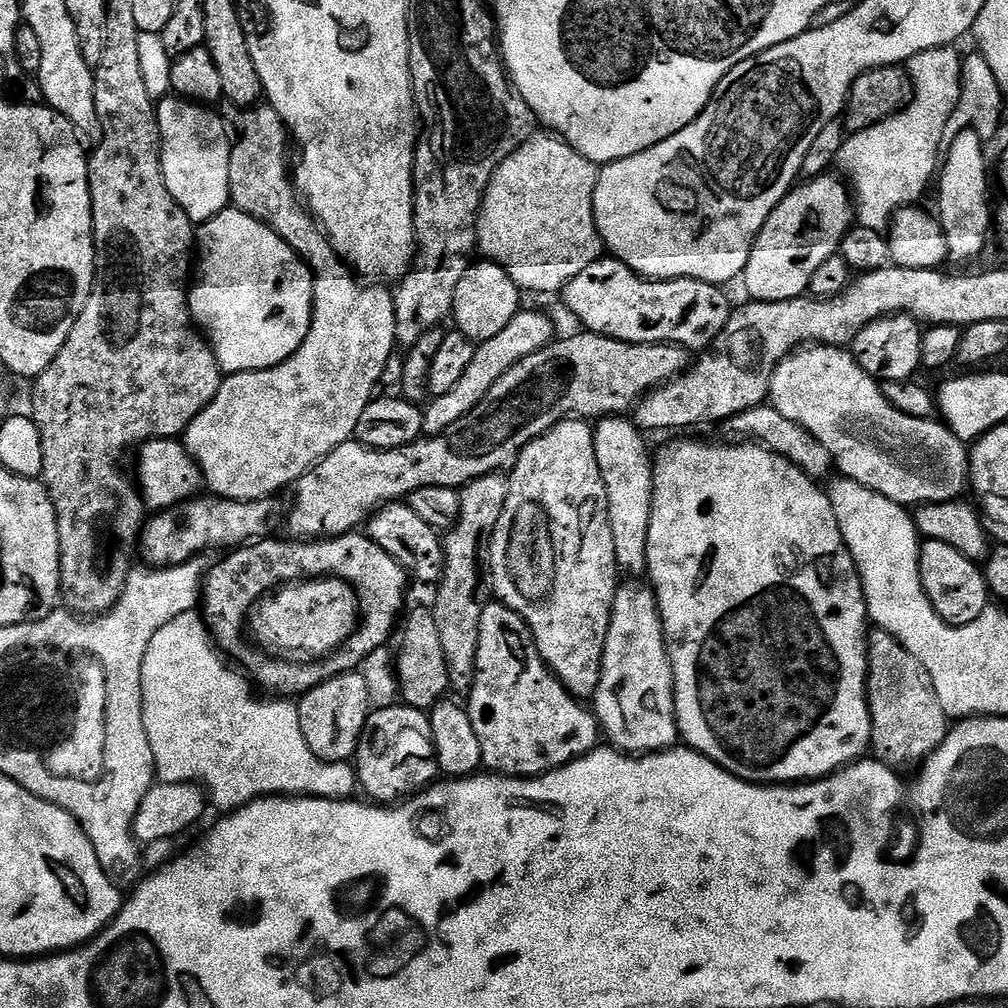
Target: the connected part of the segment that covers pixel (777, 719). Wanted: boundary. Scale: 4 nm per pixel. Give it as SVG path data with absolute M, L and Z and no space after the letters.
M676 440L666 445L660 453L655 453L652 465L647 575L652 576L650 587L656 597L664 627L664 644L668 647L668 660L672 664L678 736L687 747L710 758L730 775L748 780L751 784L790 785L822 780L856 763L869 751L872 742L872 719L868 709L870 621L864 601L864 587L854 566L854 558L842 538L838 518L834 518L834 506L827 491L777 452L751 442L740 442L735 446L728 444Z

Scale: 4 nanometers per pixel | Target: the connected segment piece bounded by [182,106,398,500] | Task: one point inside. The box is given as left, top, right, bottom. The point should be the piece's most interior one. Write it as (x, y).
(263, 430)

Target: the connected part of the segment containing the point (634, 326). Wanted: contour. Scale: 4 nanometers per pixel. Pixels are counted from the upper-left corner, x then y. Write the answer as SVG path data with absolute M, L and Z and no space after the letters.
M601 258L593 260L590 266L586 266L586 270L582 270L582 274L577 274L574 278L570 278L570 282L562 289L562 297L564 296L564 304L570 311L576 315L576 320L580 323L581 329L593 332L599 336L609 336L615 340L621 340L627 344L678 344L682 348L689 350L707 350L711 348L714 338L718 338L718 334L722 334L722 326L726 326L726 322L732 317L734 311L733 305L728 305L728 296L723 287L707 284L701 280L694 278L678 278L677 280L650 280L647 276L640 276L637 272L630 270L628 266L621 263L615 258Z

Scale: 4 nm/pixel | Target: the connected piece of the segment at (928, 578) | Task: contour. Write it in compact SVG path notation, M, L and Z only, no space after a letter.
M924 540L921 543L920 577L934 610L945 624L961 628L989 611L990 593L981 565L966 558L966 554L958 554L958 550L954 550L954 546L946 546L946 542Z

